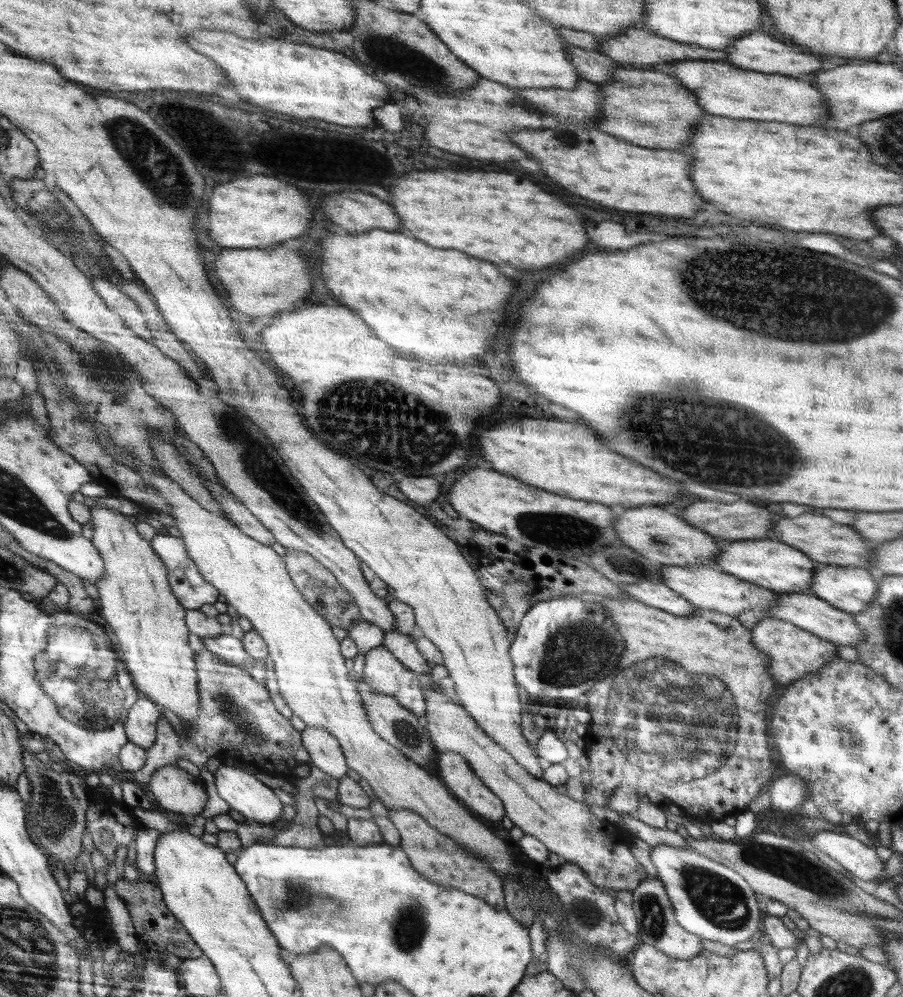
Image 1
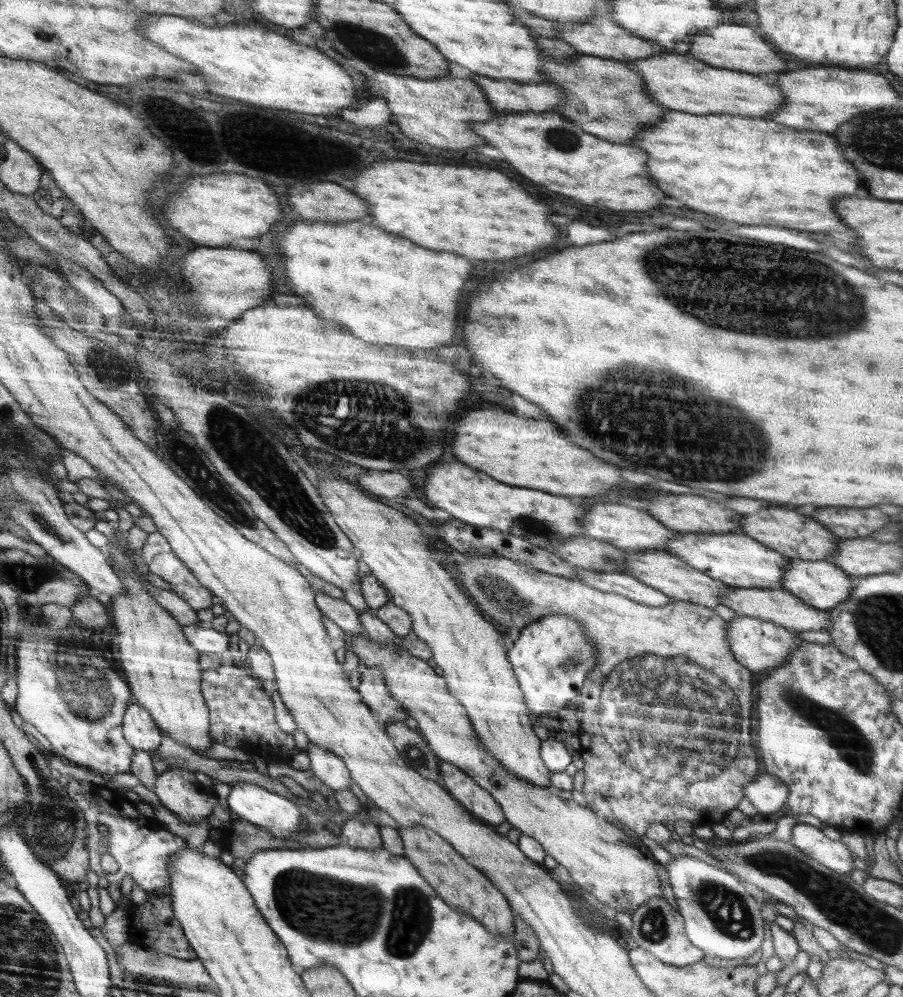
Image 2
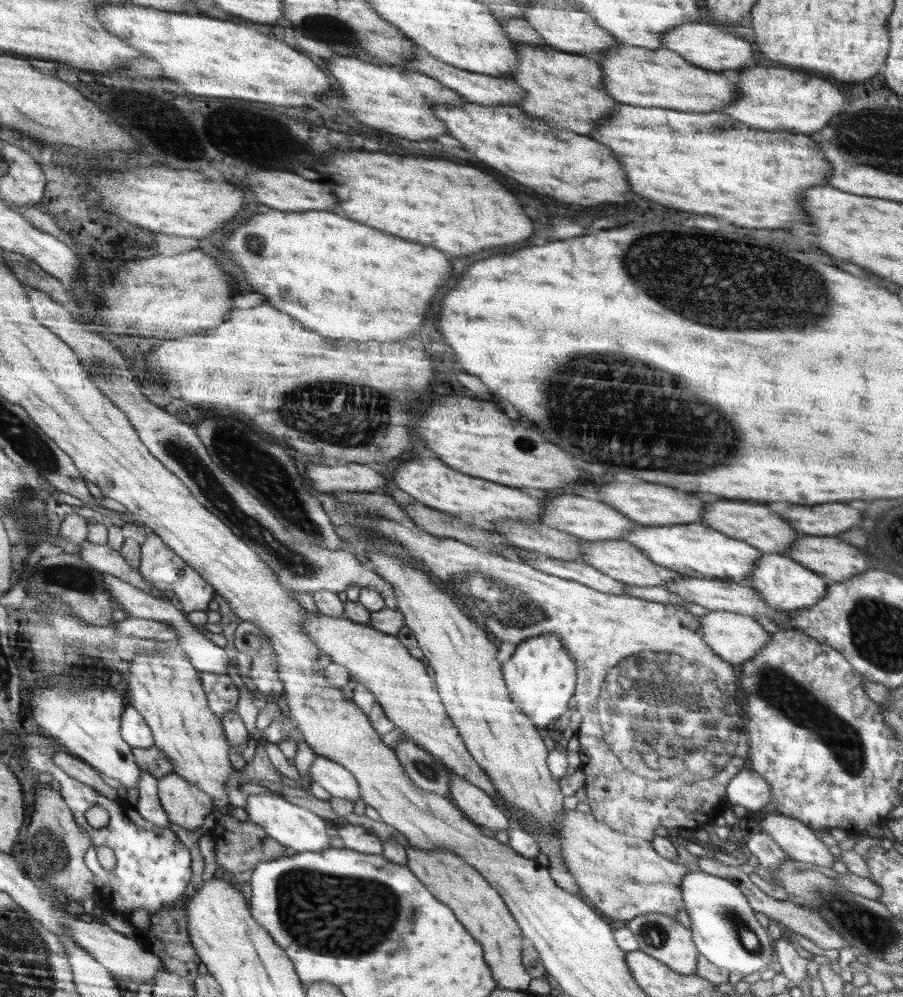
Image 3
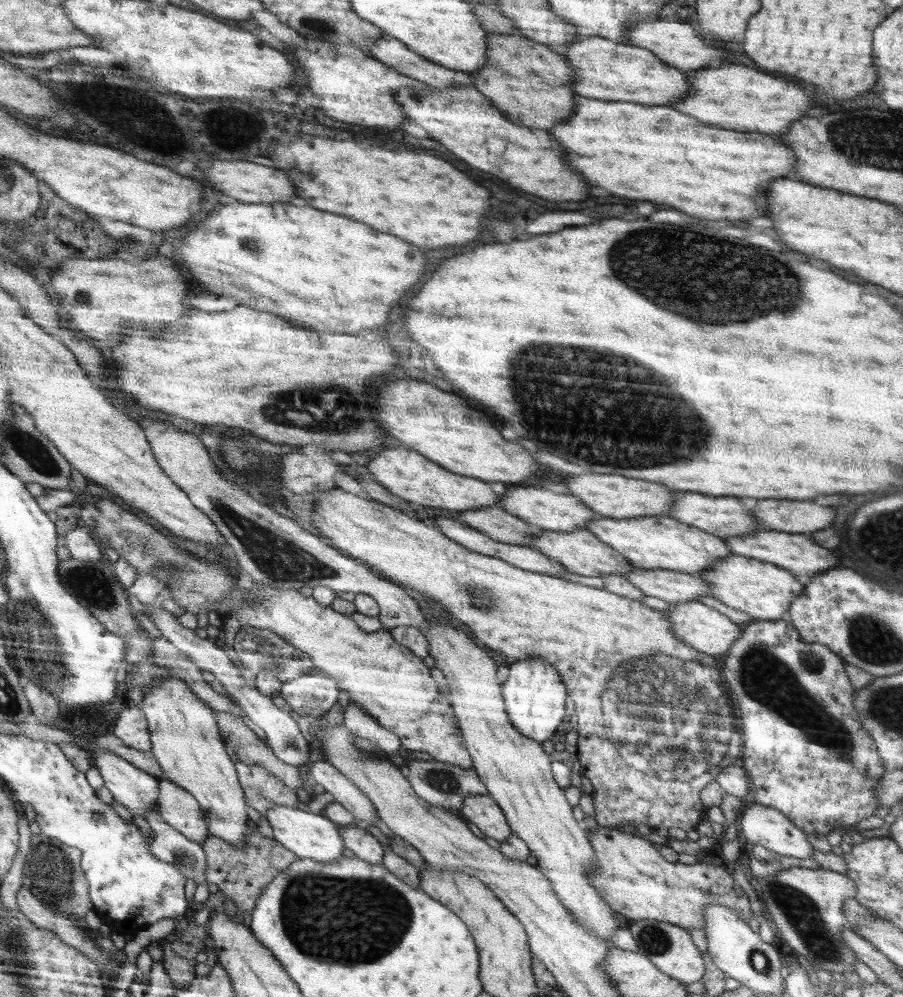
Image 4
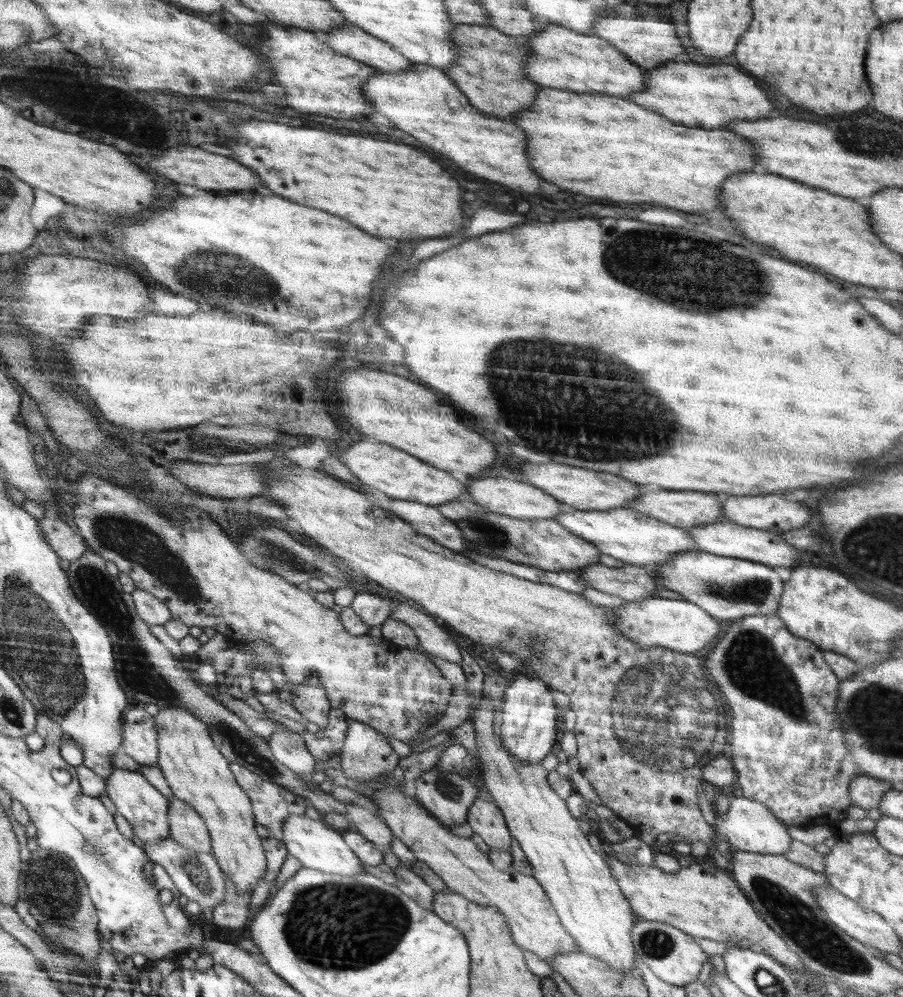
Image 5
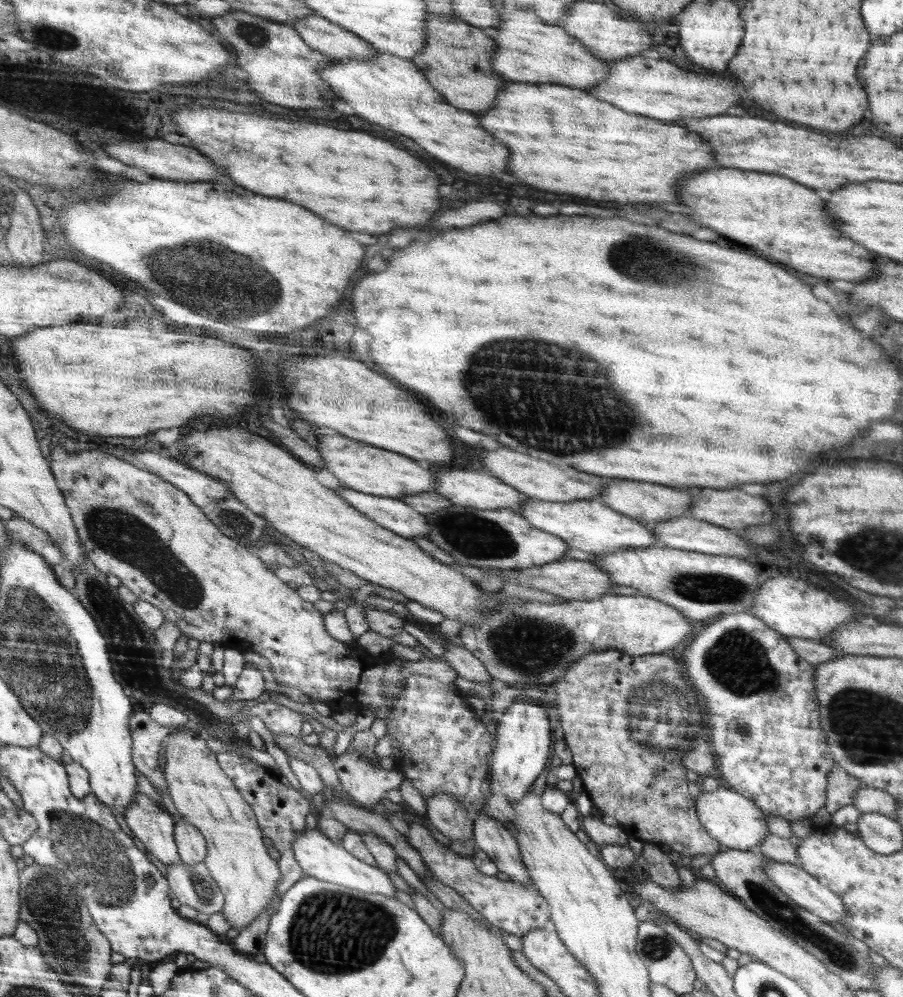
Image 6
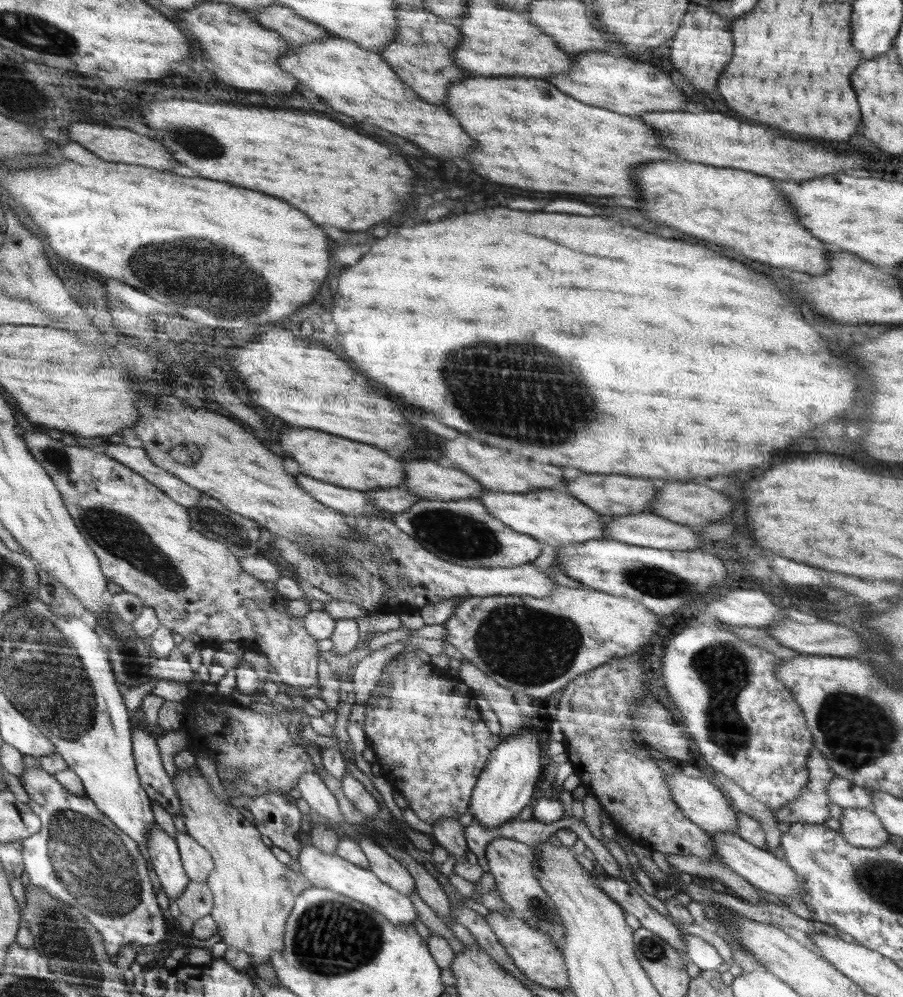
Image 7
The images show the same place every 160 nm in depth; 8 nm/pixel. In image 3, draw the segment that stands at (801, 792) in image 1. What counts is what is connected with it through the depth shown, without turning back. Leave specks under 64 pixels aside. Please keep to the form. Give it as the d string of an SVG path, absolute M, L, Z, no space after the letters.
M746 768L727 784L726 800L751 811L762 810L771 802L771 786L761 774Z

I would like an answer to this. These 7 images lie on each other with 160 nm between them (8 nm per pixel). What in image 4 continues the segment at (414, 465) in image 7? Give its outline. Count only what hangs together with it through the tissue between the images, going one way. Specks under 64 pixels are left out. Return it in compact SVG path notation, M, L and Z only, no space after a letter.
M518 486L518 488L508 488L504 494L504 502L500 502L500 506L506 512L513 514L531 524L545 530L554 530L558 532L570 532L578 528L587 528L587 524L598 517L586 503L582 502L570 493L556 493L552 490L544 488L536 488L534 486Z

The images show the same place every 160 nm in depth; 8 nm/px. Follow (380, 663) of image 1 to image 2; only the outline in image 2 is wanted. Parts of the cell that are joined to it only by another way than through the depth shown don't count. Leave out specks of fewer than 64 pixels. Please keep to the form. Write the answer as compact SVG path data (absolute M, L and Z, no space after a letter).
M376 667L361 669L360 686L357 691L376 714L386 723L404 721L409 717L407 710L388 694L388 689L382 674Z

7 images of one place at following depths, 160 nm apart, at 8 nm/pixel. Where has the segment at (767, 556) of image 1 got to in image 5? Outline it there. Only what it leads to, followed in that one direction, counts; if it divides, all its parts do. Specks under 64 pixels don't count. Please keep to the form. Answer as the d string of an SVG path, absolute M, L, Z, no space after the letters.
M566 508L555 518L572 534L586 539L600 552L616 558L626 565L650 567L658 562L668 562L681 552L698 550L695 538L683 528L672 526L660 519L649 517L632 508L612 508L610 510L580 510Z

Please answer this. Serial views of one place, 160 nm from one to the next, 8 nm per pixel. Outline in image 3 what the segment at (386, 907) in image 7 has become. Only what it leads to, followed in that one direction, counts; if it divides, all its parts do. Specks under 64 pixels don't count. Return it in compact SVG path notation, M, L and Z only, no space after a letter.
M248 795L246 797L246 805L243 808L248 813L248 820L259 824L268 836L275 838L284 847L294 848L296 852L304 852L304 850L320 852L331 847L331 836L328 834L328 823L325 818L316 816L311 810L296 806L278 795Z

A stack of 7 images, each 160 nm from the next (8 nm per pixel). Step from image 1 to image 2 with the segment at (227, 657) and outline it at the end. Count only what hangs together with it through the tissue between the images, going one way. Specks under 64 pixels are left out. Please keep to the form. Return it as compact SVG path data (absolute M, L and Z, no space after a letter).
M180 624L184 638L195 646L200 653L228 655L228 636L224 632L214 630L210 625L184 625Z

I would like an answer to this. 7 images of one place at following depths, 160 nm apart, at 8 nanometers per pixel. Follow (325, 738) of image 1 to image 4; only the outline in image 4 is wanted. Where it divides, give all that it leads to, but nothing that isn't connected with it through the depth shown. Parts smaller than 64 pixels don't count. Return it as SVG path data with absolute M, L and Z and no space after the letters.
M318 760L309 764L309 778L312 782L324 787L325 792L332 794L334 800L349 810L356 821L364 820L376 827L377 812L370 799L336 767L327 761Z

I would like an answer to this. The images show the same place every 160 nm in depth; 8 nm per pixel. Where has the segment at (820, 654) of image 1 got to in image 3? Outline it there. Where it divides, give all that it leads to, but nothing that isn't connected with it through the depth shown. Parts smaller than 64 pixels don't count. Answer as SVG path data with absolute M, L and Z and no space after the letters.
M710 611L700 616L700 633L704 642L712 648L714 654L720 656L725 662L731 664L742 664L754 659L764 645L768 643L768 632L758 624L754 617L742 614L735 614L725 611Z

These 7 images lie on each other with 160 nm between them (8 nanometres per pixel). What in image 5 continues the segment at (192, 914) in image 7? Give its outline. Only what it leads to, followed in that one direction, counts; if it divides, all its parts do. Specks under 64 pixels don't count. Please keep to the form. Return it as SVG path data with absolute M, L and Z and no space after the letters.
M172 837L145 843L144 850L147 850L147 855L148 858L151 859L151 862L164 866L173 882L178 887L182 899L186 902L196 902L203 910L204 908L215 907L224 900L226 890L223 872L211 852L201 853L193 851L188 847L182 846Z

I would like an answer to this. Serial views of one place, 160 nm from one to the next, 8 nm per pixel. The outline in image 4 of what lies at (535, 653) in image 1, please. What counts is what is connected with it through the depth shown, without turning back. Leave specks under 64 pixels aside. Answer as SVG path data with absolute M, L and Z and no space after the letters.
M542 658L515 661L509 666L510 676L504 682L504 698L511 722L520 732L536 742L552 738L564 718L567 686L556 666Z

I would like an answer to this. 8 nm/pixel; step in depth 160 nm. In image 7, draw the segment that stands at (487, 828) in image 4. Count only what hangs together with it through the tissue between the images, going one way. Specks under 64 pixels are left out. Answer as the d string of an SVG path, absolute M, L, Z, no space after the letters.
M498 837L486 847L485 855L489 864L489 872L496 880L496 890L500 900L512 910L513 915L543 933L548 933L551 939L562 950L566 941L566 930L559 909L552 903L551 896L540 886L538 879L538 864L533 846L514 839Z

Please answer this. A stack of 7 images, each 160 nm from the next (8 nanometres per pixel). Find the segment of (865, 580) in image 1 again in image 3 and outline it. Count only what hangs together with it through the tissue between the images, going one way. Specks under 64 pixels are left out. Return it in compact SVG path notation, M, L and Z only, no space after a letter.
M763 553L763 556L755 561L753 574L745 581L748 581L750 586L755 588L771 607L774 607L774 610L787 613L816 605L823 600L828 589L818 571L781 553Z

